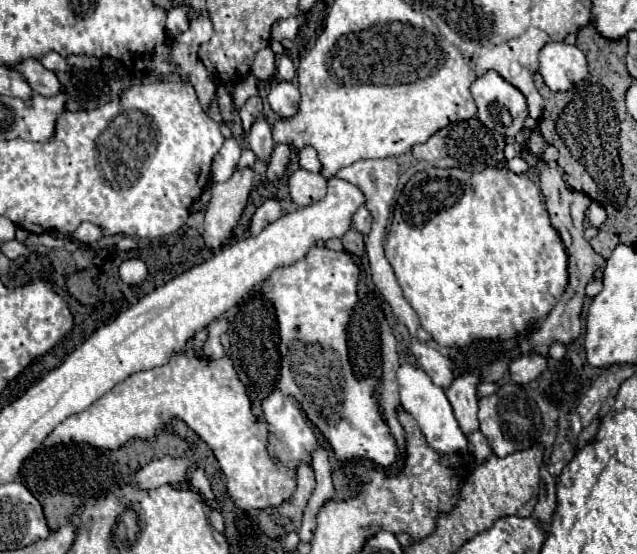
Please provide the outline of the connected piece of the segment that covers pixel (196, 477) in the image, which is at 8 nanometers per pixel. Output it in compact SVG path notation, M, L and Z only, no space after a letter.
M200 468L192 470L192 474L190 474L188 480L186 480L186 486L192 488L192 490L196 490L196 492L200 492L206 500L212 500L212 498L214 498L214 492L212 492L212 488L210 488L210 482L208 482L204 470L200 470Z

